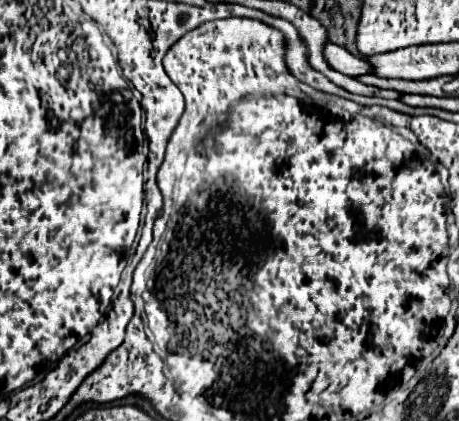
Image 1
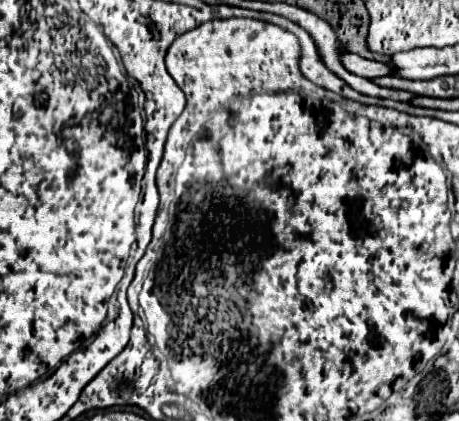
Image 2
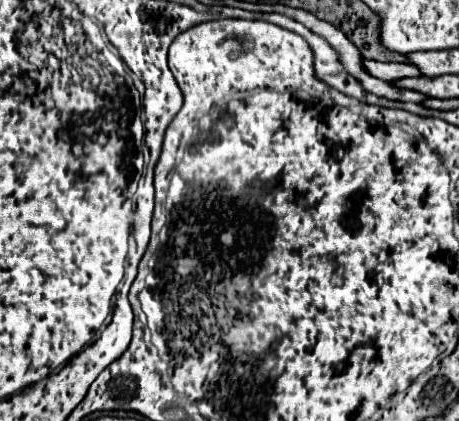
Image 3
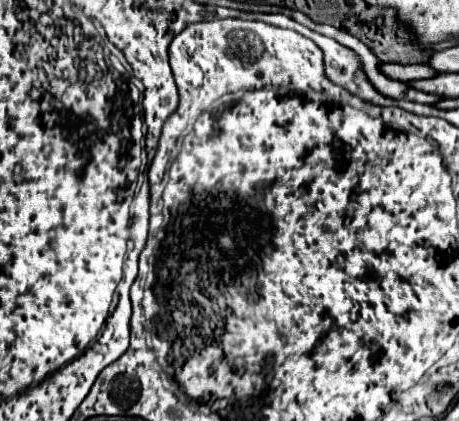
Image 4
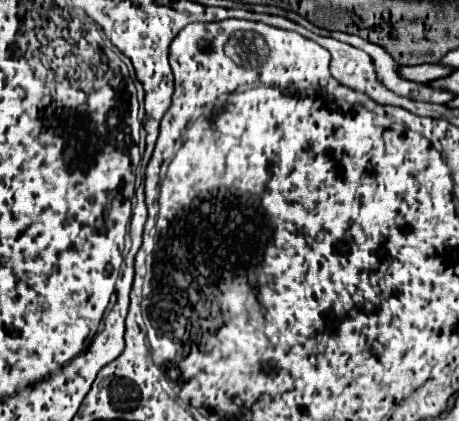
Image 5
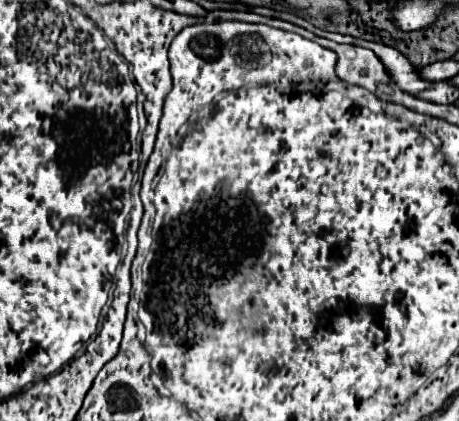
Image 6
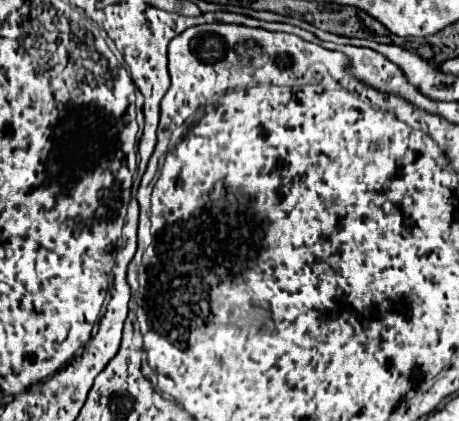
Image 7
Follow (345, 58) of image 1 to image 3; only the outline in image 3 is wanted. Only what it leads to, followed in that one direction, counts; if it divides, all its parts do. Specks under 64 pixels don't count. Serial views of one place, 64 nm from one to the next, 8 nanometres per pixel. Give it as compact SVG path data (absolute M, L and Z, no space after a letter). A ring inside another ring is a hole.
M364 60L364 70L380 80L396 80L404 76L420 76L420 72L410 64L386 64L376 60Z

